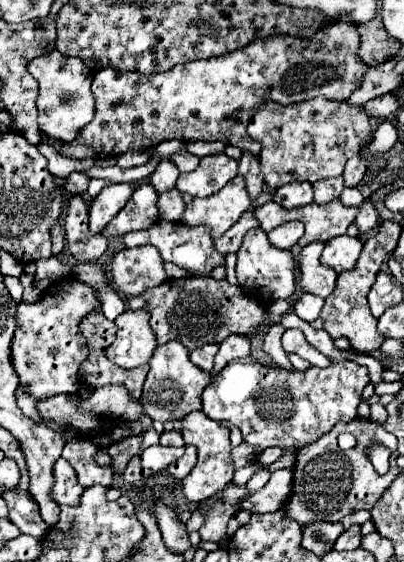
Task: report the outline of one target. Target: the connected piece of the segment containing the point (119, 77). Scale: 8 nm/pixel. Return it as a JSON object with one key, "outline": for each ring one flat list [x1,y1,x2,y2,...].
{"outline":[[331,24,325,30,319,30,309,40,293,38,293,36,269,36,259,38,251,44,247,44,243,50,199,60,199,62,187,62,183,66,173,66,171,70,163,74,149,74,143,76,139,72,119,72,115,68,103,68,93,78,93,94,95,94,95,118,79,130,79,138,75,142,49,142,43,140,41,144,57,146,59,154,65,158,111,158,121,156,129,150,151,150,159,142,165,140,181,140,181,142,225,142,231,146,241,148,241,152,249,152,259,156,261,146,257,146,255,140,247,134,247,124,259,112,265,102,277,102,283,106,293,106,317,96,325,96,329,100,347,100,349,94,361,84,363,74,367,72,367,64,361,62,357,56,359,48,359,34,355,24]]}

